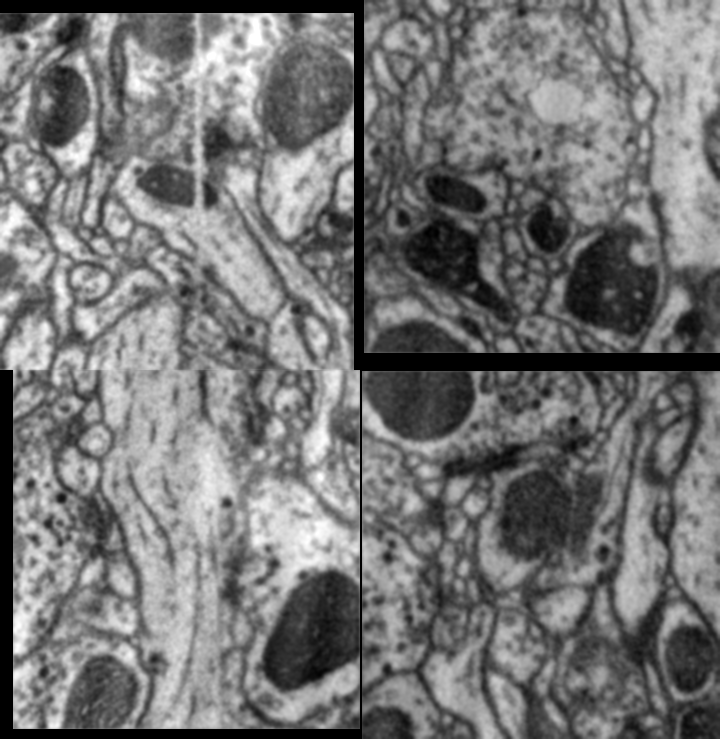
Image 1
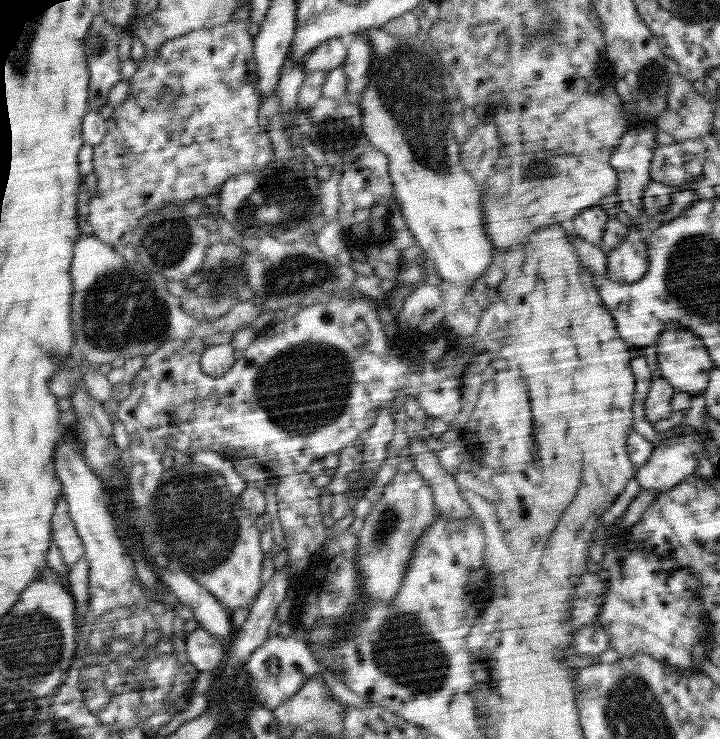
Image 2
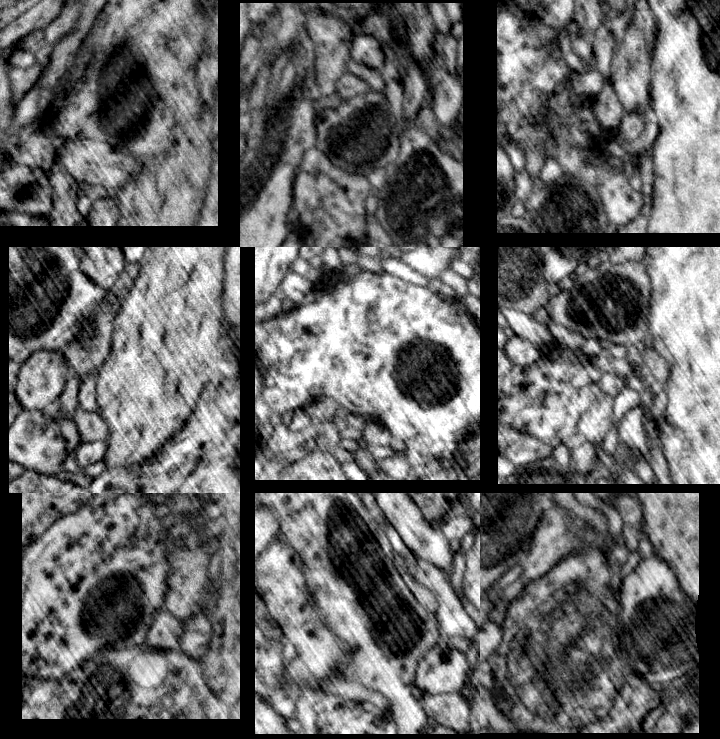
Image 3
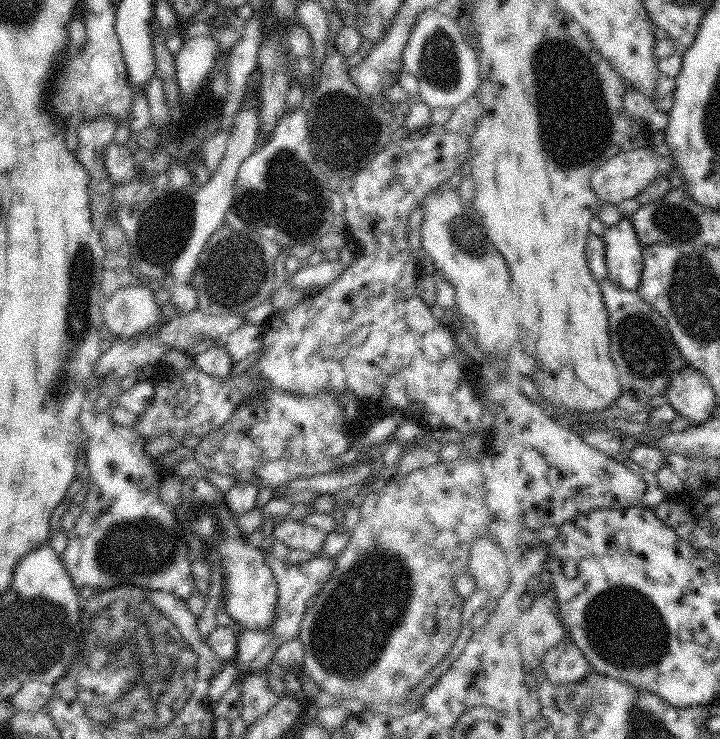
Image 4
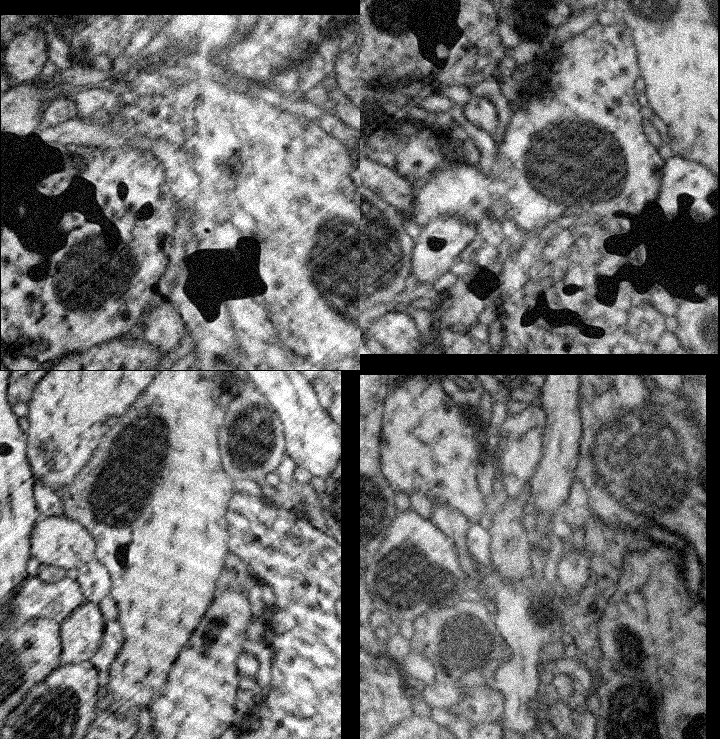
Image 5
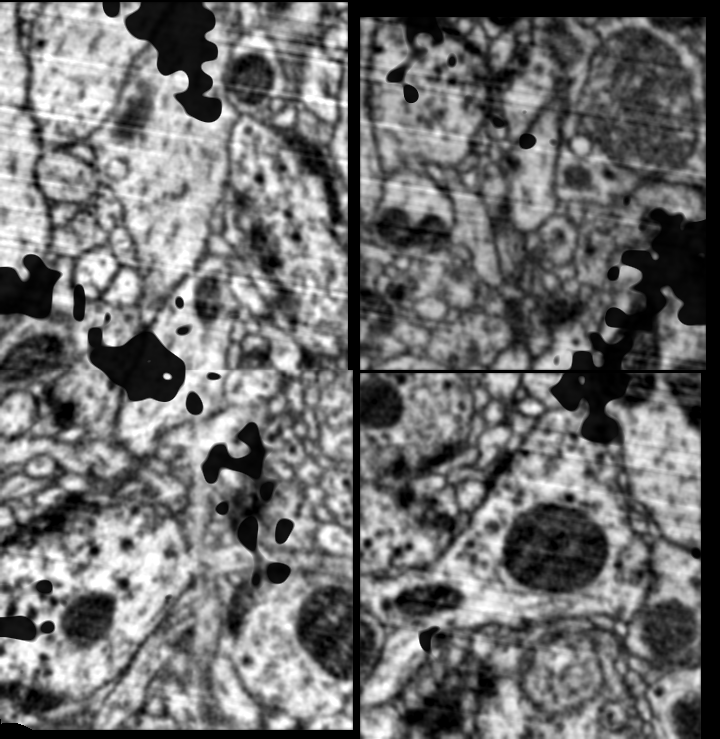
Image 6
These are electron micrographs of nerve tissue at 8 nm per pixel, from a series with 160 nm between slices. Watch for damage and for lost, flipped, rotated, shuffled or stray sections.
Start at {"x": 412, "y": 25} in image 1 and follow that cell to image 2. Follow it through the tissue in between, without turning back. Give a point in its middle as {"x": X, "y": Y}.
{"x": 329, "y": 55}

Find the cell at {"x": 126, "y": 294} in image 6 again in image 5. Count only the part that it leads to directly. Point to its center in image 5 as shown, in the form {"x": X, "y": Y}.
{"x": 112, "y": 636}

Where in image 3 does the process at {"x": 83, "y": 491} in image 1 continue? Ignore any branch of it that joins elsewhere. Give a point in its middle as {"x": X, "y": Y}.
{"x": 33, "y": 440}

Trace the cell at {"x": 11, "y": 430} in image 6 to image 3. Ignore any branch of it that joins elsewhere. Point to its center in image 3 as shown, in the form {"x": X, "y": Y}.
{"x": 39, "y": 380}

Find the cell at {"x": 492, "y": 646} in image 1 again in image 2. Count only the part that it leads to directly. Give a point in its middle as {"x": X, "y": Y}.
{"x": 203, "y": 651}

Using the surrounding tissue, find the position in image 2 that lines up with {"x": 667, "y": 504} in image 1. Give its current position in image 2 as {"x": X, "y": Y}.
{"x": 54, "y": 503}

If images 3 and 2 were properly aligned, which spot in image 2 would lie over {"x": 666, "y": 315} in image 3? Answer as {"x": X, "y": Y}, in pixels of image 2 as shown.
{"x": 70, "y": 324}

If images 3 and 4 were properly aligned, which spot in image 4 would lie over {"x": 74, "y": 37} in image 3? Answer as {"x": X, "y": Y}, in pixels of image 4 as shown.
{"x": 622, "y": 58}

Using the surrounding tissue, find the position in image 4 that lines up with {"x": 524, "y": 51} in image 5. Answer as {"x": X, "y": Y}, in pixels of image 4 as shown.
{"x": 193, "y": 436}

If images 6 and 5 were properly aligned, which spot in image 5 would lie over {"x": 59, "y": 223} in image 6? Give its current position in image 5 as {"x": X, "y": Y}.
{"x": 52, "y": 592}

